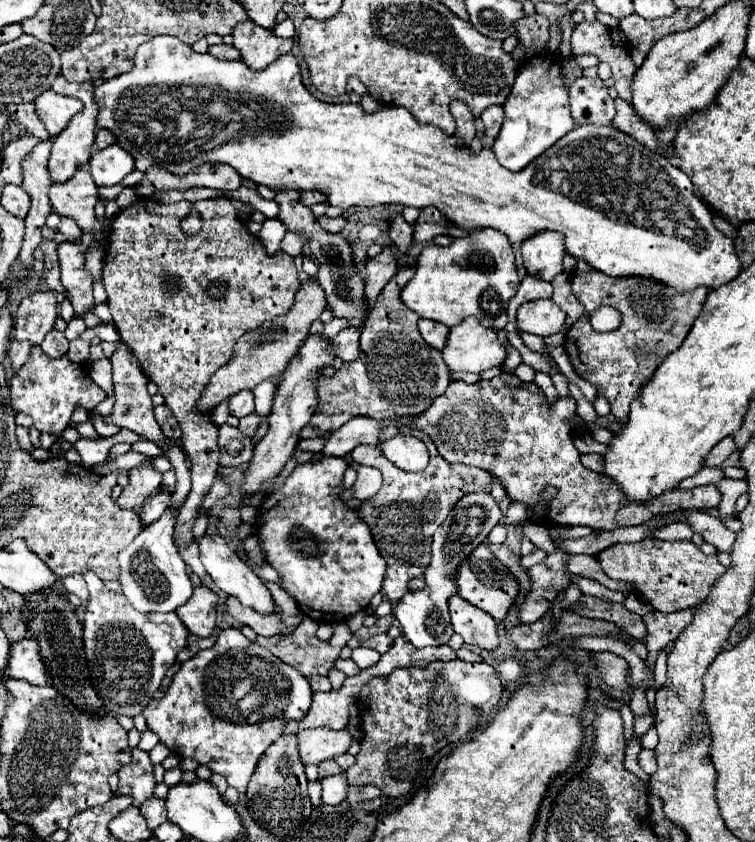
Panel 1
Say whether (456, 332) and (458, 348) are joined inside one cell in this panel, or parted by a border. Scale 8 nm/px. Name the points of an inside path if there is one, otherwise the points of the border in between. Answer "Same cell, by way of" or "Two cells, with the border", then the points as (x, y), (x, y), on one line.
Same cell, by way of (455, 340)

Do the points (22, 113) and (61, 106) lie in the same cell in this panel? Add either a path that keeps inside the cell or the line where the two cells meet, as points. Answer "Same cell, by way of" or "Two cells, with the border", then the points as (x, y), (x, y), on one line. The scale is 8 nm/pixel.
Two cells, with the border (33, 102), (36, 107), (37, 115), (39, 116), (39, 119), (44, 123), (45, 129), (50, 133), (50, 136)

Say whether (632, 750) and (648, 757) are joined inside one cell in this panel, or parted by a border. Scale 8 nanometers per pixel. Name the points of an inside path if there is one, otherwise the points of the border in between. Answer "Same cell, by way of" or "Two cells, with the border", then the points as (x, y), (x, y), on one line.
Two cells, with the border (644, 748), (641, 749), (641, 752), (639, 753), (638, 764), (641, 766), (641, 769), (645, 771), (647, 775), (650, 776)

